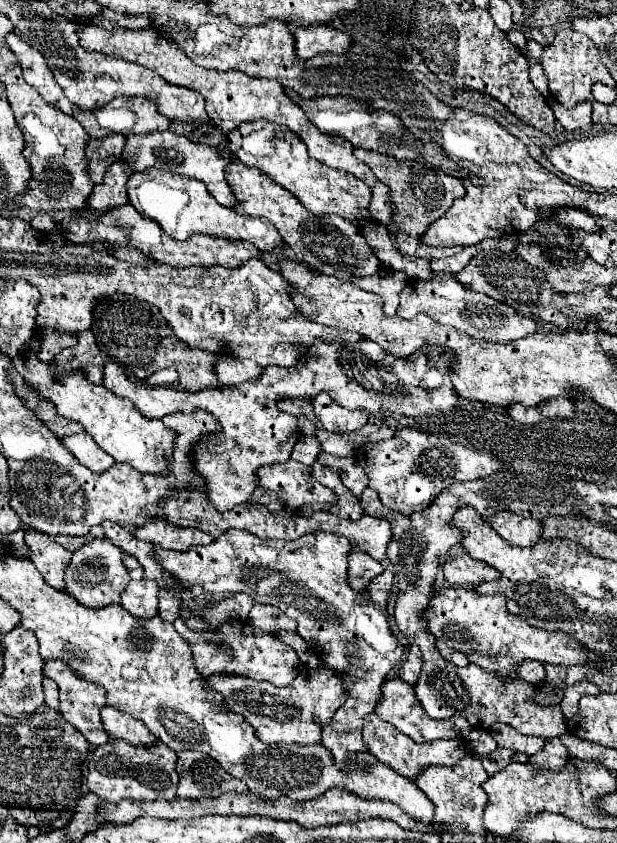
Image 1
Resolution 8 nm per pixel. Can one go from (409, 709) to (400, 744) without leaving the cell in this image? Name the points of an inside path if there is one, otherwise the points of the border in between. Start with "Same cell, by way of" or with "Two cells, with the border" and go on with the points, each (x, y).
Two cells, with the border (375, 712), (383, 721), (388, 721), (391, 725), (394, 725), (400, 732), (413, 739), (415, 743), (428, 743), (436, 740), (466, 740)

